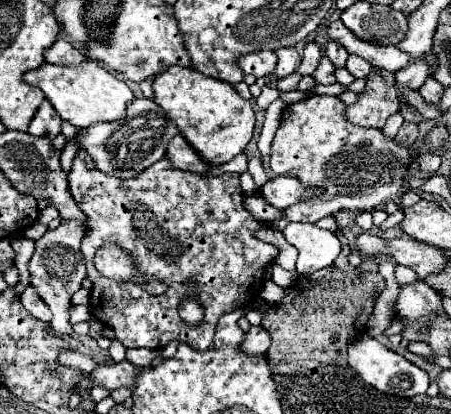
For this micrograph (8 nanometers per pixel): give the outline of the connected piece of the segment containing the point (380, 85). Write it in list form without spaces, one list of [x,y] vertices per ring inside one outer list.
[[[373,69],[367,77],[367,87],[355,105],[347,107],[347,119],[361,127],[383,127],[387,117],[397,111],[393,75],[383,69]]]

